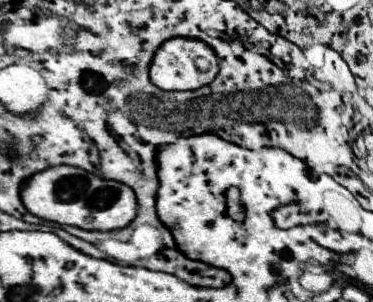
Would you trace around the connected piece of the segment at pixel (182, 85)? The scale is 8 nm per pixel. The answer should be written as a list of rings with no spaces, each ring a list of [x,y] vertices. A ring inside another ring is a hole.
[[[170,39],[154,55],[150,65],[150,79],[164,91],[192,91],[208,85],[218,75],[218,57],[202,41],[196,39]]]

